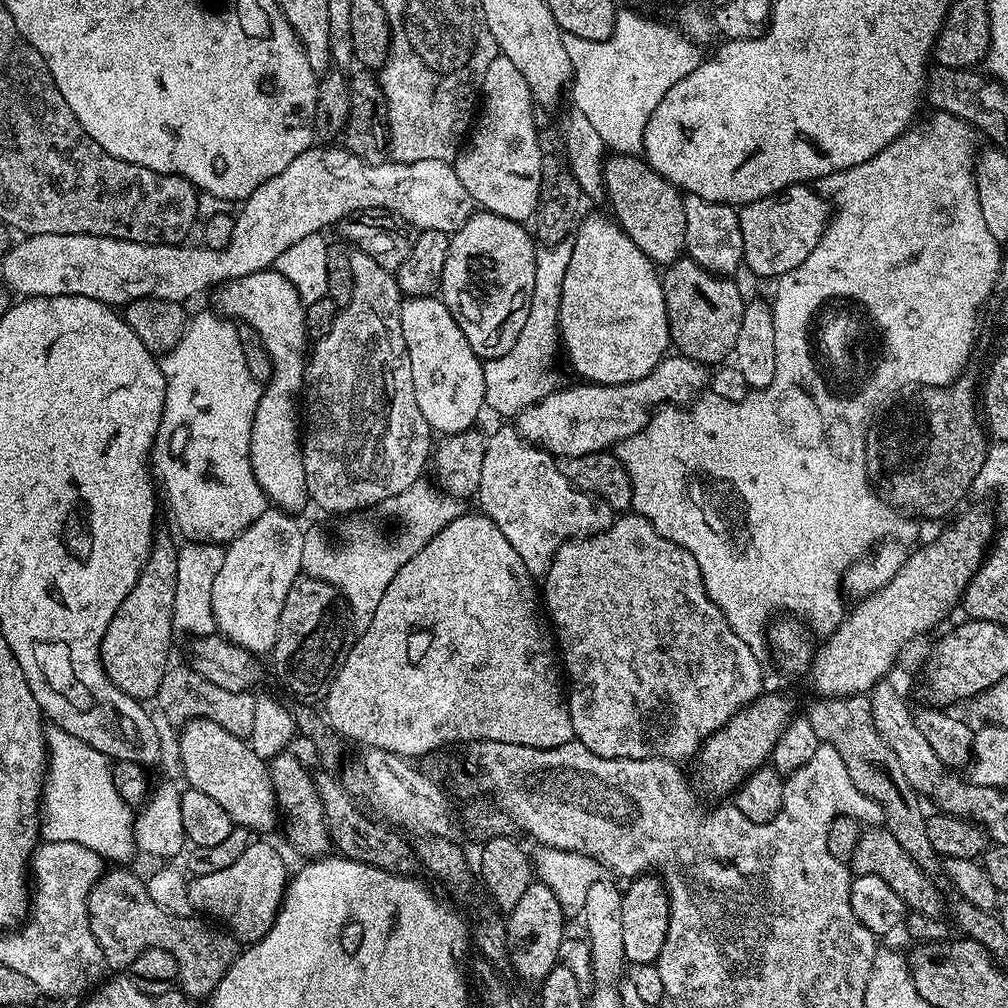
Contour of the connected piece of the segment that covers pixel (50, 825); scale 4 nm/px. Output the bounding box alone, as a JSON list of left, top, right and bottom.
[42,726,136,862]

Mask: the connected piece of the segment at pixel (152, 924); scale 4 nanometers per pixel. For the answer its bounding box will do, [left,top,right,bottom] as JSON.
[88,866,238,1002]

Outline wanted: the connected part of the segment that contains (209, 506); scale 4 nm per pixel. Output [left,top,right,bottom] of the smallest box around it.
[150,310,270,545]

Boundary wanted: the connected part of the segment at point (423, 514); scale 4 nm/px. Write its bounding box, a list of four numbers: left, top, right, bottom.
[302,482,462,633]

